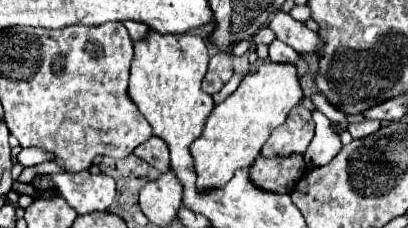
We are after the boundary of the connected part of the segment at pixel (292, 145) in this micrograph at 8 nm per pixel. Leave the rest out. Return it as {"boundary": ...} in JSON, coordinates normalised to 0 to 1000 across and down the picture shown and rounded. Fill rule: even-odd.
{"boundary":[[[733,456],[708,491],[699,535],[669,570],[640,675],[748,675],[757,623],[767,614],[767,561],[772,535],[762,491]]]}

